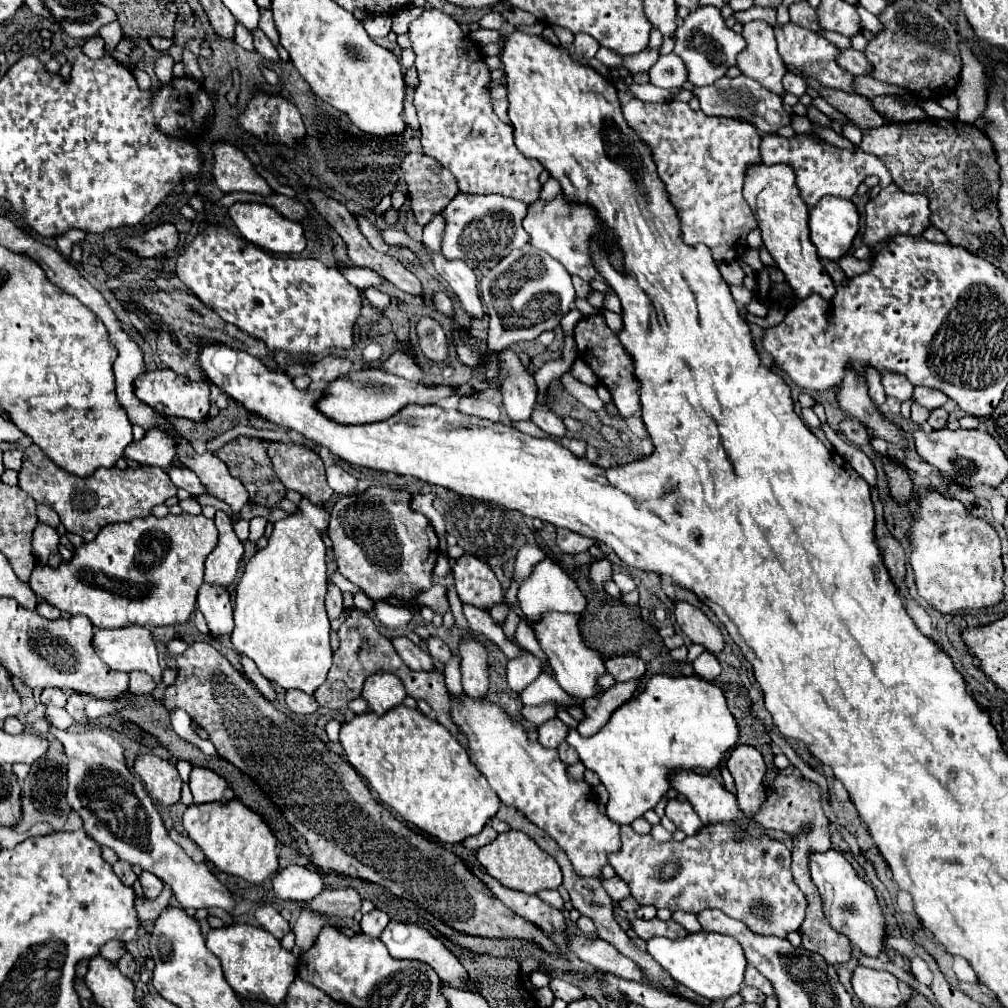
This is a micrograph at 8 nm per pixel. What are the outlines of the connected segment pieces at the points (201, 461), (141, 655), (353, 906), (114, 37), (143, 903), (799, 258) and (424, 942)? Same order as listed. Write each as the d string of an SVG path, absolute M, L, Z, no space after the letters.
M174 435L178 441L178 461L188 467L190 471L194 471L204 487L204 491L224 503L228 503L232 507L234 513L240 513L240 509L244 507L244 503L248 501L248 493L244 489L244 485L232 477L228 473L228 467L210 451L206 453L196 453L190 445L190 441L186 441L180 435Z
M128 625L126 629L96 629L92 647L108 667L124 673L146 671L160 683L162 669L158 665L154 637L146 627Z
M324 889L318 897L314 897L310 903L310 909L322 915L334 915L334 917L352 917L362 907L362 897L356 889Z
M114 21L114 23L108 23L106 27L100 27L98 35L104 39L105 49L114 51L118 41L120 41L120 37L122 37L122 31L120 31L120 27Z
M166 887L164 889L168 893L166 901L162 903L164 895L160 895L156 901L150 901L150 899L142 899L142 897L136 897L136 911L138 911L138 919L144 923L144 921L154 921L158 917L158 913L162 911L162 907L166 907L166 903L172 899L172 889Z
M750 165L744 179L744 199L748 201L758 221L766 249L776 259L778 269L784 273L796 297L802 299L818 293L824 299L830 299L836 293L836 287L830 275L820 265L816 249L808 237L808 207L798 193L794 169L790 165Z
M390 921L388 927L384 929L382 933L382 943L388 947L388 953L394 957L394 959L416 959L416 961L422 961L426 965L430 965L440 979L448 981L450 985L454 987L468 987L468 981L466 981L466 969L462 967L462 963L446 949L446 945L436 937L432 935L428 929L420 927L420 925L410 925L410 923L400 923L400 921Z

